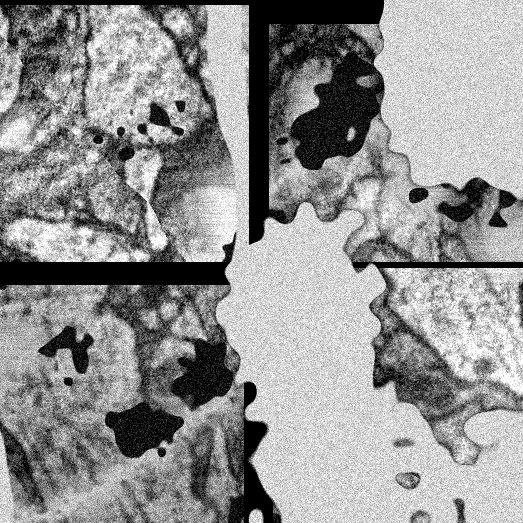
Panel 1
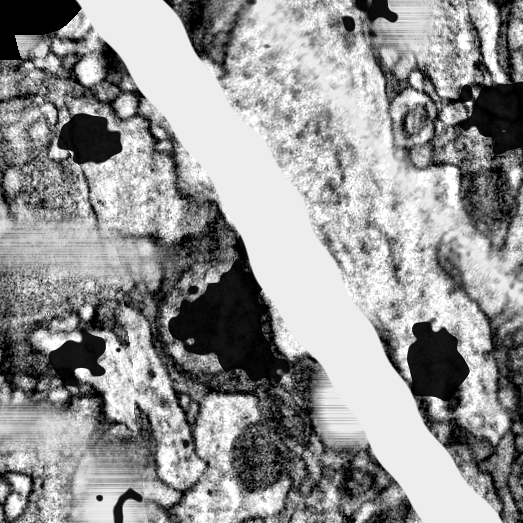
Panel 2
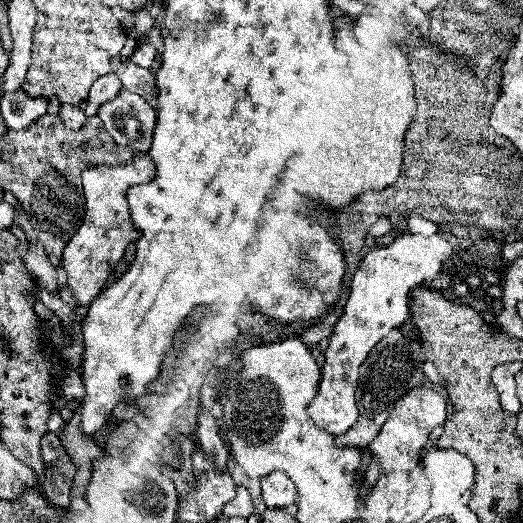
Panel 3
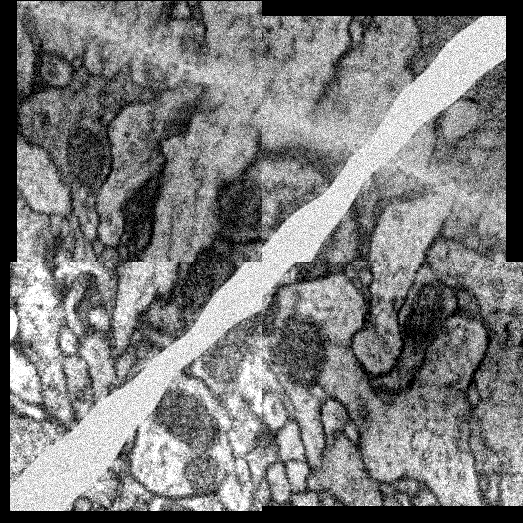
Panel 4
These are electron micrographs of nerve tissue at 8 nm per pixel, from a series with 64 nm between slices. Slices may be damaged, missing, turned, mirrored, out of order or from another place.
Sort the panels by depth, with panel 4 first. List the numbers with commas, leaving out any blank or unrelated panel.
4, 3, 2, 1

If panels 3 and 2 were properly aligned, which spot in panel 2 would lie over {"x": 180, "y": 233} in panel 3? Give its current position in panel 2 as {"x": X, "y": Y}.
{"x": 389, "y": 246}

